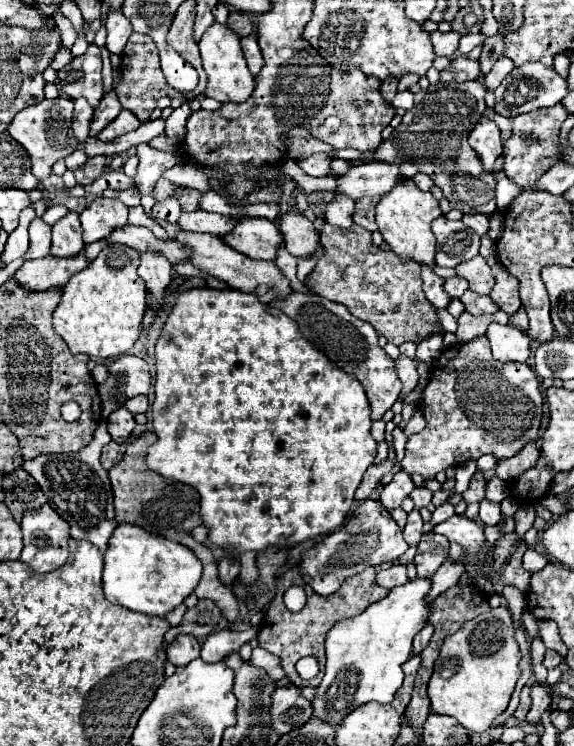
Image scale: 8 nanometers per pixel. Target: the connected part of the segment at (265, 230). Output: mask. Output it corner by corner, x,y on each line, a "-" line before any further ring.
234,218
234,230
222,238
228,246
234,250
240,250
242,254
254,258
254,260
274,260
276,248
282,242
280,230
274,226
274,222
266,218

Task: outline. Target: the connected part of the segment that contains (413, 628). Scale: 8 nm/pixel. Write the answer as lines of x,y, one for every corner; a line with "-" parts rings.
428,578
410,580
374,604
362,614
336,622
326,634
326,674
316,688
312,700
314,718
322,718
330,726
338,726
354,708
380,702
388,704
402,686
402,664
412,654
412,638
428,618
428,604
422,602
430,590

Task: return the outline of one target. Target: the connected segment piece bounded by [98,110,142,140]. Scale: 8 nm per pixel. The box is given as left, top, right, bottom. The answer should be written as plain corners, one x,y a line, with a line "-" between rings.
122,110
100,134
98,134
98,140
112,140
116,136
122,136
126,132
132,132
140,126
142,122
138,122
138,118
134,114
130,114
128,110

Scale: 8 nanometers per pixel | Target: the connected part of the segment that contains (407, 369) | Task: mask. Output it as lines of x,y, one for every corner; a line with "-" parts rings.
400,355
395,361
395,368
402,383
401,395
409,394
418,384
419,376
416,370
416,361

